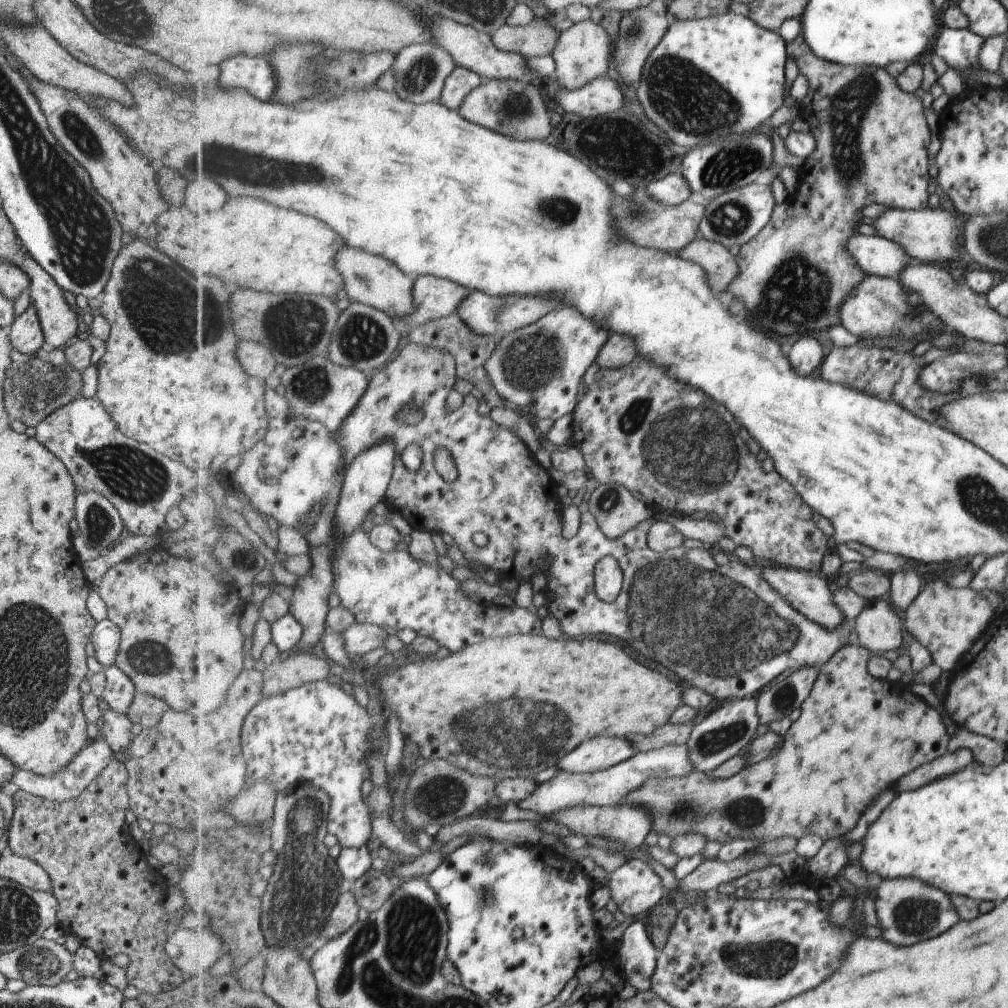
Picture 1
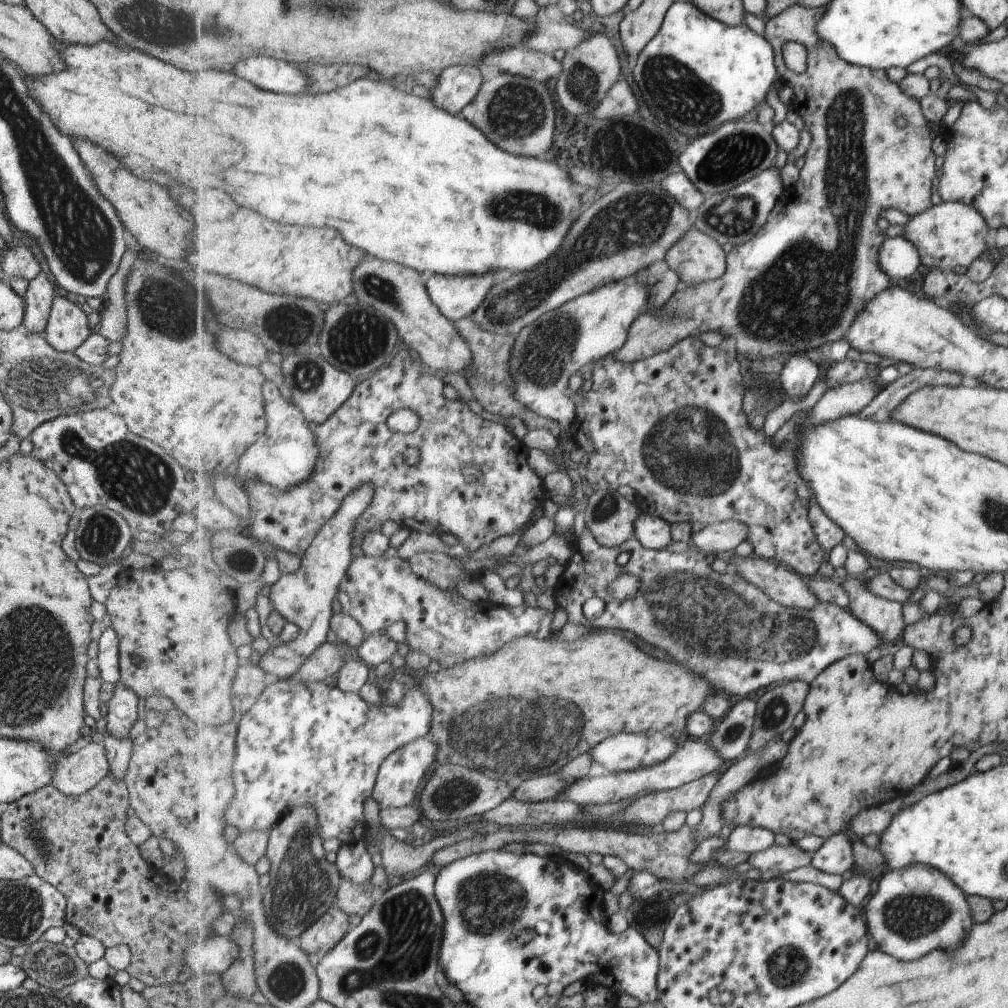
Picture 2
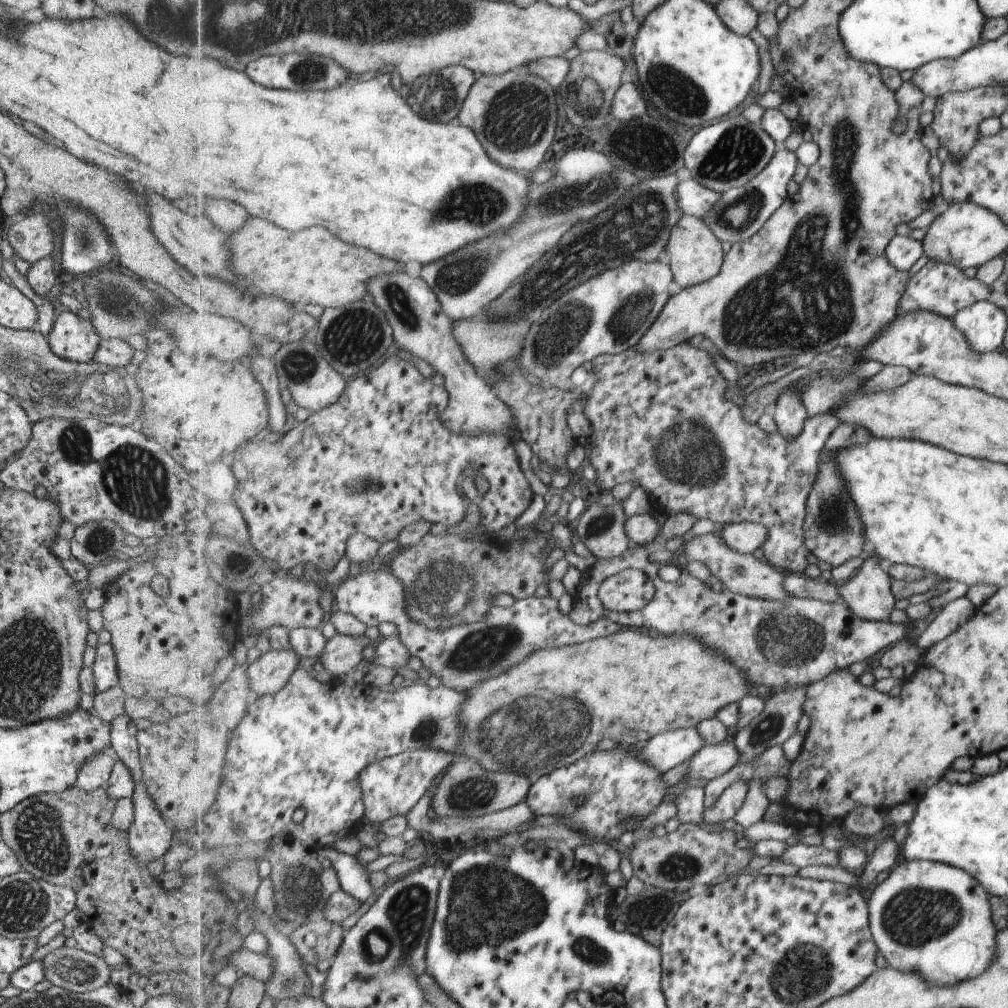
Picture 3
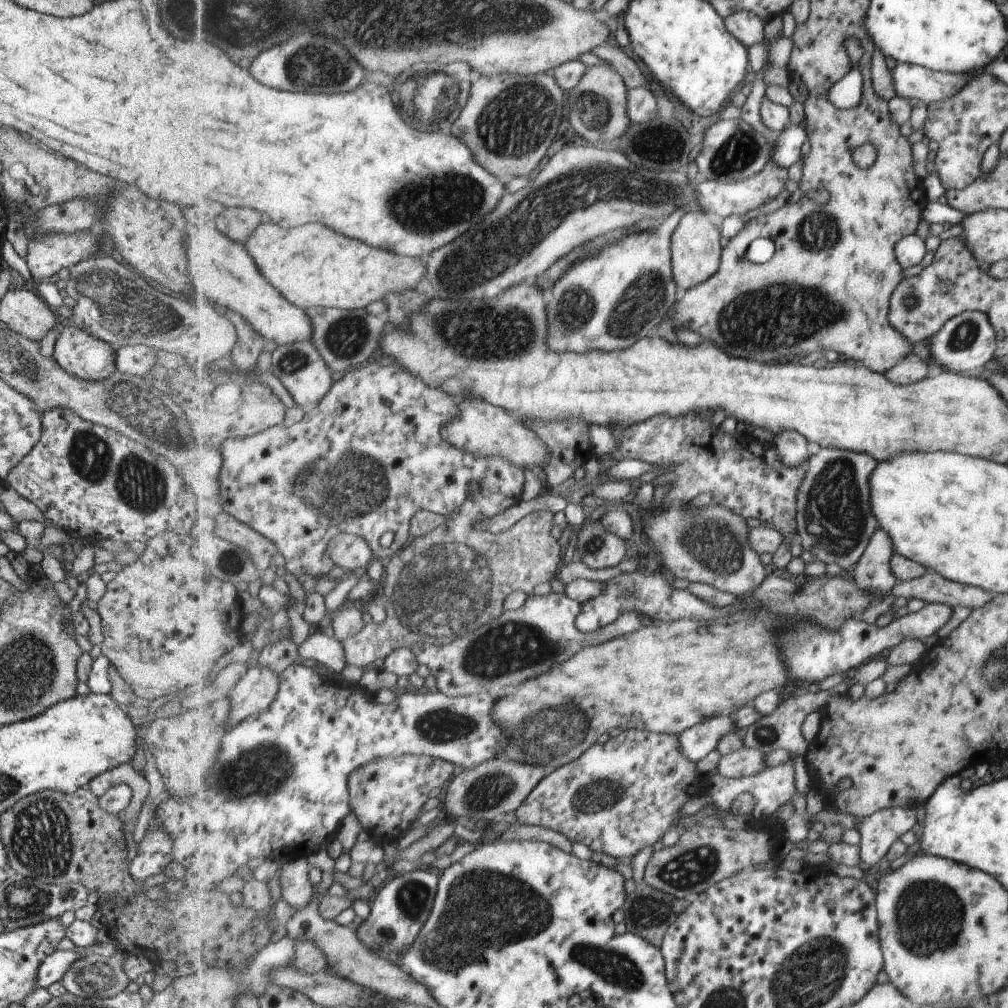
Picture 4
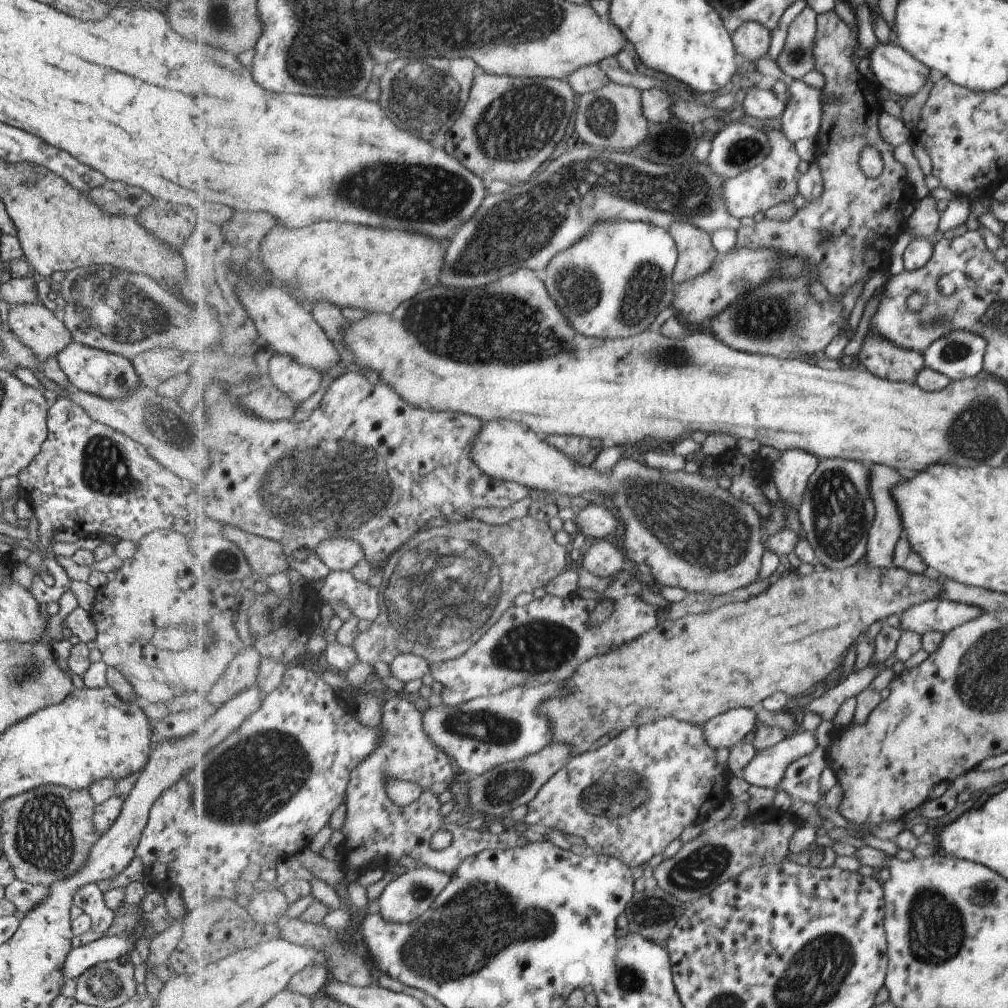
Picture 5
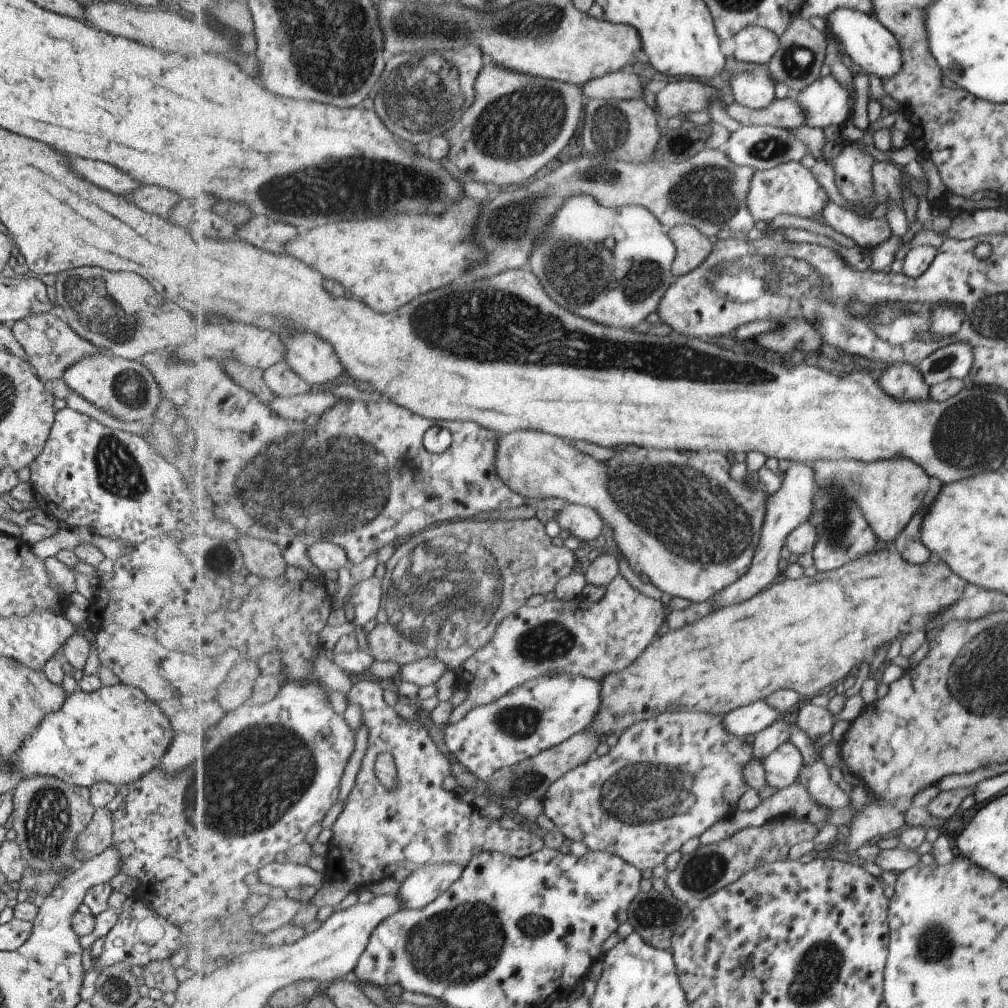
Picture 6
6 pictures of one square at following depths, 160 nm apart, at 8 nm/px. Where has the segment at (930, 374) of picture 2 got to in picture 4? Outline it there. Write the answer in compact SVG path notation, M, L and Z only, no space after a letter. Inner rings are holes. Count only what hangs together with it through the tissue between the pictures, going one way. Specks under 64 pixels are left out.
M820 447L818 453L809 460L809 472L798 492L798 548L808 550L825 564L838 564L847 572L852 572L874 530L879 528L878 520L870 509L870 474L875 469L875 461L866 454L846 451L833 447Z

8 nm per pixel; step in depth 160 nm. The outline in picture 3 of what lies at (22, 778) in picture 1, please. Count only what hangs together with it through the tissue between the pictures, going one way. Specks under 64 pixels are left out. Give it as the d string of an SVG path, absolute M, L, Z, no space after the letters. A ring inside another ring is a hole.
M110 751L87 758L87 761L81 764L71 788L87 793L105 787L113 764L115 764L115 757Z

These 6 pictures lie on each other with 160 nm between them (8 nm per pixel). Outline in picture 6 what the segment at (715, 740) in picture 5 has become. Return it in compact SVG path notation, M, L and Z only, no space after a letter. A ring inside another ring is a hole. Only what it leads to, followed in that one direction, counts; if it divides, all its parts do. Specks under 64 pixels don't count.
M763 699L731 711L724 716L724 725L729 732L744 738L765 730L781 717L779 710Z

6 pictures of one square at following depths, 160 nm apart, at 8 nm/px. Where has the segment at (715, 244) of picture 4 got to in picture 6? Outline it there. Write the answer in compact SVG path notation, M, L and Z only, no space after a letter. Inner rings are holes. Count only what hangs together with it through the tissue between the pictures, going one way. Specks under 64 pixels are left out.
M681 225L668 230L668 233L678 250L672 266L677 278L688 275L701 266L714 249L714 243L696 226Z

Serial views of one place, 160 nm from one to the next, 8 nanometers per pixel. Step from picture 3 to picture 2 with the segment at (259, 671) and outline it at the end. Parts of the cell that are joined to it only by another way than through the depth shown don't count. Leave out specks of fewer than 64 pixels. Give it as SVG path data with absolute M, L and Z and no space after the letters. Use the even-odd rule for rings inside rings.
M367 483L360 489L352 492L349 497L343 501L343 506L338 510L337 514L321 529L318 536L315 537L313 545L307 549L302 559L302 567L290 576L281 576L272 586L269 601L273 606L273 610L279 611L281 616L284 616L289 623L295 623L300 628L299 636L290 643L281 643L276 649L271 649L260 657L258 665L269 674L275 674L279 680L291 679L298 673L298 670L305 664L305 661L313 654L324 642L327 640L329 634L330 620L333 613L333 600L337 596L341 581L347 574L351 566L353 552L352 532L354 531L357 519L364 510L367 510L369 503L372 501L374 495L374 487Z

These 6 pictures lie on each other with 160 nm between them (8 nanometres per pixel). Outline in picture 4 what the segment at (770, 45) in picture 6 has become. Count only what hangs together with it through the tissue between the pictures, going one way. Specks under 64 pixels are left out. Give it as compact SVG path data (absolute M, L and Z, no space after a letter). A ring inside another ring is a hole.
M739 11L726 18L726 27L745 46L766 40L766 21L751 11Z

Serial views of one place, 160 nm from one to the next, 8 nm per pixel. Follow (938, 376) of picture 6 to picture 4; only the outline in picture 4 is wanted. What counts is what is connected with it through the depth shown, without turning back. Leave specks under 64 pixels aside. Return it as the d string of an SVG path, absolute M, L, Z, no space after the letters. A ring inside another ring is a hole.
M977 310L966 311L951 317L933 337L928 338L927 344L928 357L934 363L936 370L972 374L992 359L997 342L988 318Z

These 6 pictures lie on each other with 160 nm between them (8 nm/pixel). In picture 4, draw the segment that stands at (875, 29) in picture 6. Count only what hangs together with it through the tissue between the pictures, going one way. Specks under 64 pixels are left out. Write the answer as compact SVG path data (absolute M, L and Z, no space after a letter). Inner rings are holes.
M895 63L889 74L895 95L902 99L917 98L928 105L957 93L976 72L946 73L921 65Z

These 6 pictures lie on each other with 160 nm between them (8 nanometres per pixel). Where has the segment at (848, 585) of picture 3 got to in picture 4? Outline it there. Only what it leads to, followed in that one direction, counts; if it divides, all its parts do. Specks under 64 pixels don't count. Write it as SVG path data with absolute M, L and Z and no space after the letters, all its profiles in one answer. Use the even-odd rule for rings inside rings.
M881 528L875 529L852 571L860 589L883 598L894 588L897 579L889 563L893 548L890 535Z

